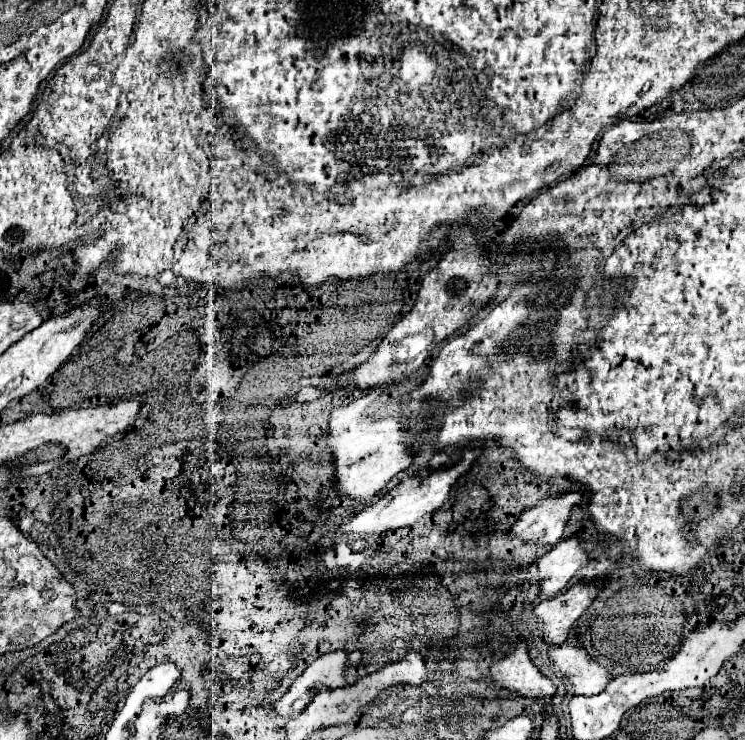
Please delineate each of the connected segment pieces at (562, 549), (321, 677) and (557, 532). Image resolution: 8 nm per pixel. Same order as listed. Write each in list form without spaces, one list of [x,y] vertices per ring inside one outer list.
[[[579,537],[561,539],[549,553],[535,561],[541,577],[541,599],[557,595],[575,573],[589,563],[589,555]]]
[[[333,651],[327,655],[321,655],[319,659],[315,659],[301,677],[297,677],[291,685],[291,689],[275,703],[277,715],[287,717],[287,719],[295,719],[299,713],[303,713],[303,709],[307,707],[307,703],[315,697],[315,693],[325,687],[325,689],[337,689],[339,685],[345,687],[345,667],[347,667],[347,651]]]
[[[579,489],[565,491],[557,497],[541,499],[535,507],[525,511],[509,531],[509,537],[537,541],[541,545],[555,545],[563,537],[571,509],[579,505],[583,493]]]

